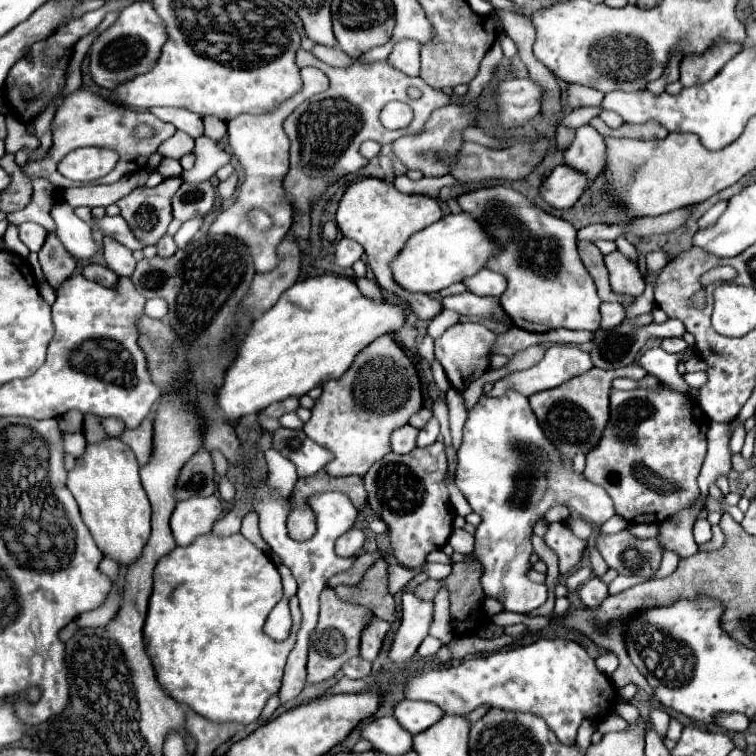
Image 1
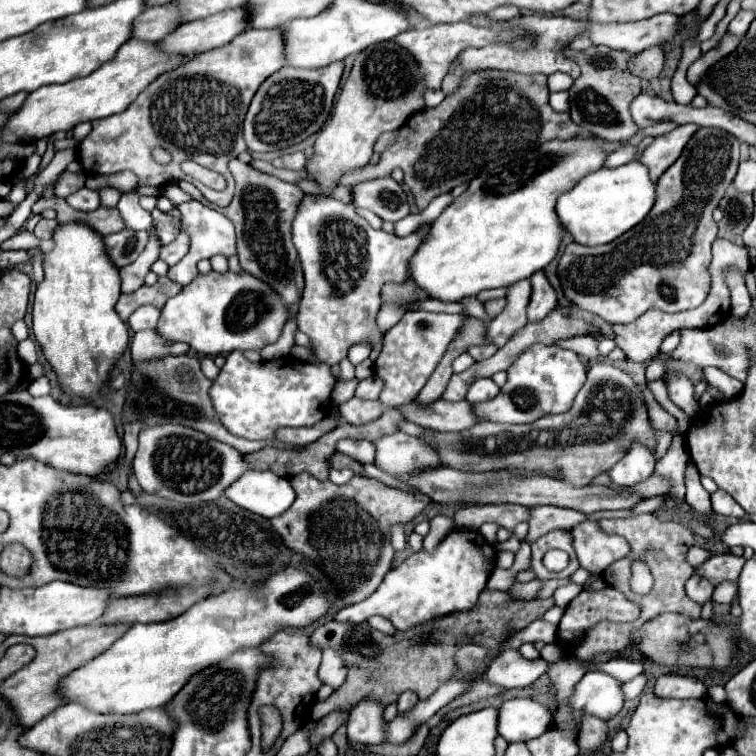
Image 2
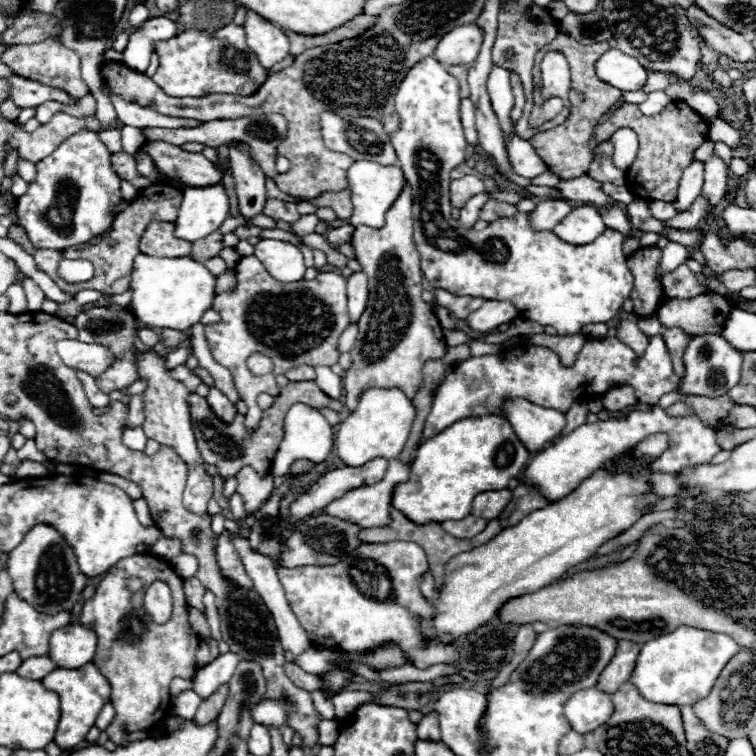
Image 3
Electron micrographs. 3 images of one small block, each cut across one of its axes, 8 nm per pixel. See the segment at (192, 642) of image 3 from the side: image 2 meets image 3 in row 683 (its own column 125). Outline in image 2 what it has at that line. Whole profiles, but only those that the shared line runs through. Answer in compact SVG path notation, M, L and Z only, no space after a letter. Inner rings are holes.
M246 28L226 46L196 54L190 60L184 60L172 72L160 74L124 112L92 120L92 132L78 146L78 162L86 174L106 176L130 170L138 176L136 186L162 188L170 178L190 180L180 170L180 164L194 160L204 168L224 174L228 186L222 192L200 184L196 186L208 202L228 206L234 196L234 180L228 172L228 162L240 152L246 152L242 122L248 104L260 84L284 64L282 34L278 28ZM154 148L166 150L172 156L172 162L156 162L152 158Z

